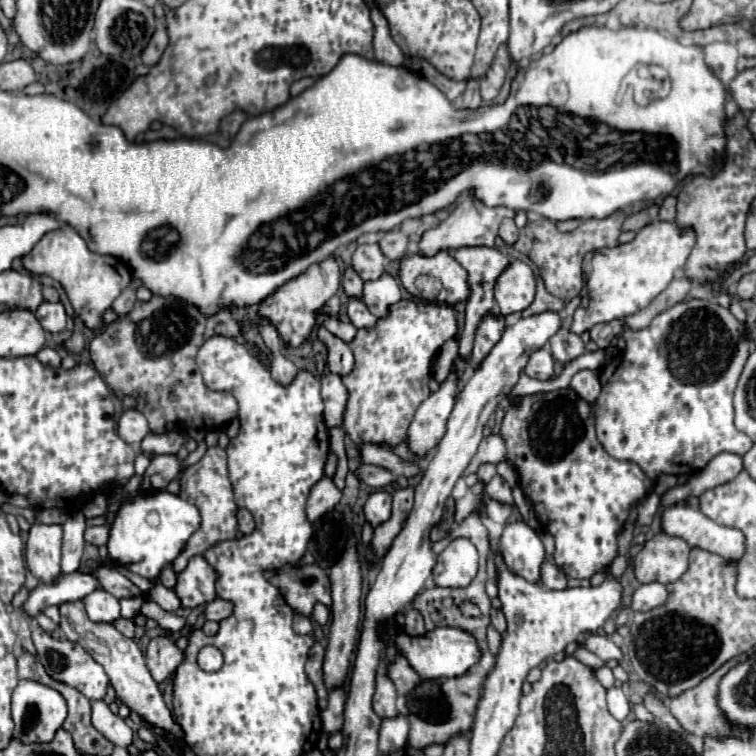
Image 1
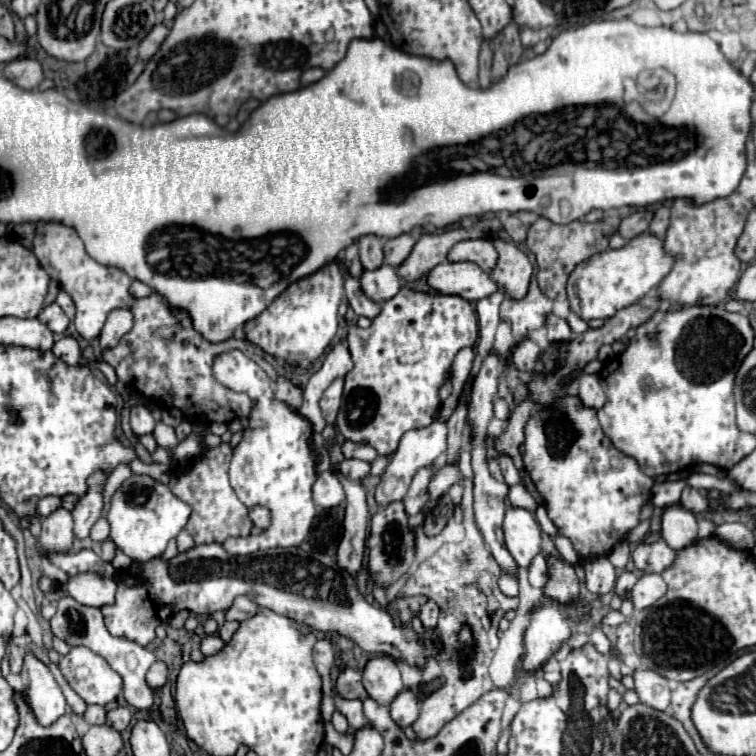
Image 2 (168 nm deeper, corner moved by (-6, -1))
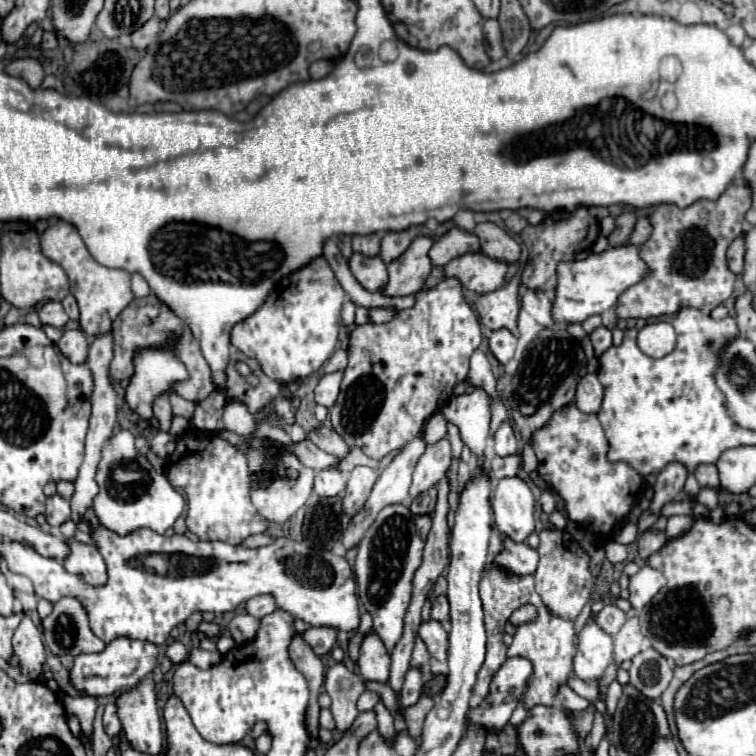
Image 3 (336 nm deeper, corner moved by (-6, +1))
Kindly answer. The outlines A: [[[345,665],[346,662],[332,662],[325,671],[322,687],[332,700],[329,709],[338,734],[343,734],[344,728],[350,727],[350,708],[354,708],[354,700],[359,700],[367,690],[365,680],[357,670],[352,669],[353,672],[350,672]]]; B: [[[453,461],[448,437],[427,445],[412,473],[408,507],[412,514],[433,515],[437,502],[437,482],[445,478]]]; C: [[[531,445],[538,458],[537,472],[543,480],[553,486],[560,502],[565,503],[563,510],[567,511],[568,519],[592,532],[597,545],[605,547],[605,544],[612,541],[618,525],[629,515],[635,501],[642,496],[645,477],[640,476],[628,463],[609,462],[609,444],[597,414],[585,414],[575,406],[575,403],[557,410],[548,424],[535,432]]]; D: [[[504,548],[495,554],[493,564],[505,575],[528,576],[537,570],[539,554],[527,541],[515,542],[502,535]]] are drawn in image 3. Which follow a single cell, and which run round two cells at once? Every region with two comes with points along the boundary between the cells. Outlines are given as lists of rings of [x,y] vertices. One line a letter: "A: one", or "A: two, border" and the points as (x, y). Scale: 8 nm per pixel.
A: one
B: two, border (436, 487), (432, 486), (410, 499)
C: one
D: one

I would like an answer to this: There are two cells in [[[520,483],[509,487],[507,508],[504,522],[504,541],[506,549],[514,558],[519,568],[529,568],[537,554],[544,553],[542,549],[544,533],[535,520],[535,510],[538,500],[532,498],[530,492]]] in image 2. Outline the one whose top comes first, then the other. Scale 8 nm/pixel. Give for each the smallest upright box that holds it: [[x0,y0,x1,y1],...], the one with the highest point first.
[[507,483,538,513],[502,505,545,569]]

